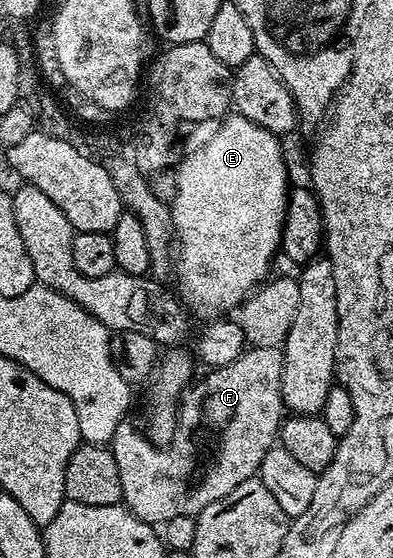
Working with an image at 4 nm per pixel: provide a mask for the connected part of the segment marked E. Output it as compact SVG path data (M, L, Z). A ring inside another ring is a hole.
M236 111L207 129L210 130L191 143L186 158L184 155L176 166L176 197L169 203L176 242L172 273L175 278L178 276L176 293L181 304L195 318L218 319L229 314L229 309L237 310L267 280L270 260L280 253L286 198L292 181L286 178L286 157L278 142L279 134L252 123L252 119L244 119Z

